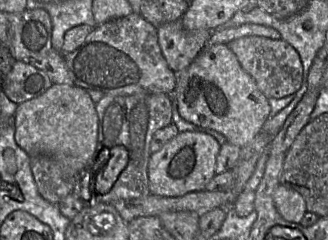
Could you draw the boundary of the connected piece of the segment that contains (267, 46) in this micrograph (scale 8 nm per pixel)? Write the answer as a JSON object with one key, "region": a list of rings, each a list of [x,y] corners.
{"region":[[[245,36],[232,40],[227,46],[236,55],[241,67],[256,82],[268,99],[281,99],[296,94],[303,83],[303,65],[298,52],[282,38],[278,40]]]}

